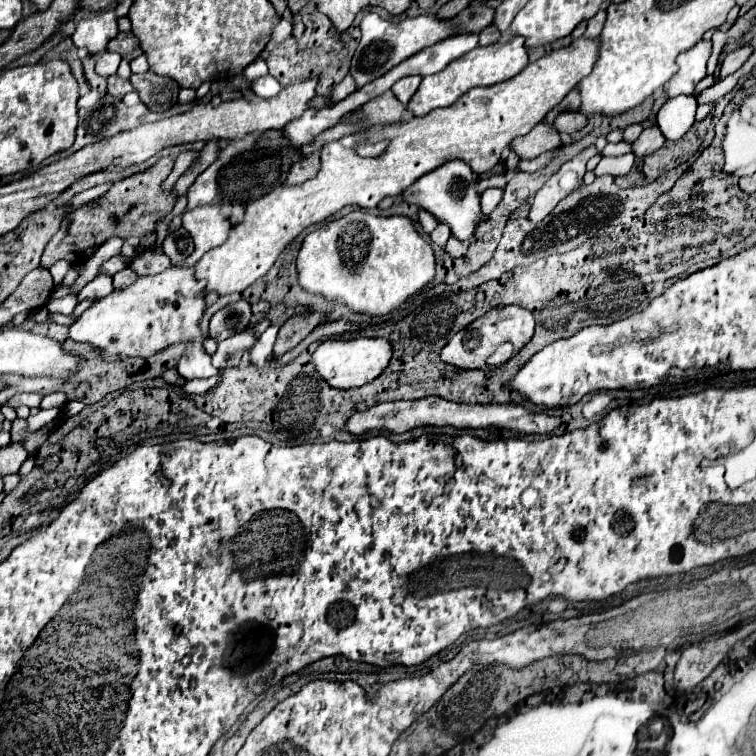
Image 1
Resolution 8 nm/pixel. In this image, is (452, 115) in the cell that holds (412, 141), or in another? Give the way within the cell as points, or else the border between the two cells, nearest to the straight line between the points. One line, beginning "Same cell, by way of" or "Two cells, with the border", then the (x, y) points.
Same cell, by way of (435, 128)

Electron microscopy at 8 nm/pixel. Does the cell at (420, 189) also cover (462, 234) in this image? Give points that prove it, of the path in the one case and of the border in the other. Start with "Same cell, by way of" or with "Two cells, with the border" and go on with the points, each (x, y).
Same cell, by way of (446, 206)

